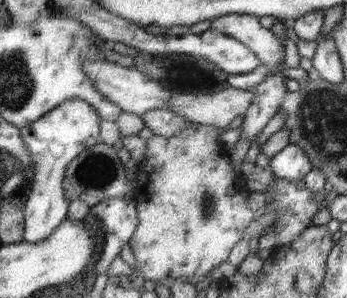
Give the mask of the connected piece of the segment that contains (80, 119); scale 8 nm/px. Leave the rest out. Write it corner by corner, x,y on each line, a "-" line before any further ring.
79,98
65,101
58,108
50,110
38,121
20,130
22,138
34,160
34,170
30,174
33,180
31,194
27,198
24,213
23,240
39,242
47,240
51,233
65,220
70,200
66,198
65,179
70,163
78,158
83,150
90,149
99,140
98,111

